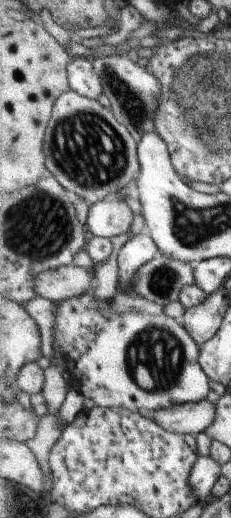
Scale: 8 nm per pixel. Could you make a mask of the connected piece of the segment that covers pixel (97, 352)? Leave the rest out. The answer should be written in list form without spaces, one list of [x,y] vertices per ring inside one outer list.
[[[88,292],[57,303],[54,349],[60,346],[65,351],[72,387],[92,399],[96,406],[128,408],[146,414],[170,408],[176,403],[189,404],[206,400],[212,389],[210,379],[199,362],[201,346],[183,325],[165,313],[116,313],[111,301],[96,301],[93,293]]]

